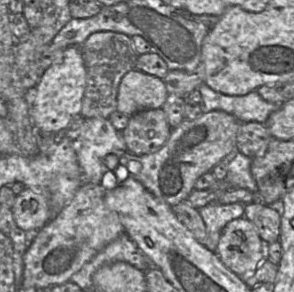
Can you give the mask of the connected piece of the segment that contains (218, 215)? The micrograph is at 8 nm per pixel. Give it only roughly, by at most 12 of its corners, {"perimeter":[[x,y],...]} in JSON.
{"perimeter":[[212,202],[198,209],[216,253],[223,228],[244,216],[240,203]]}

